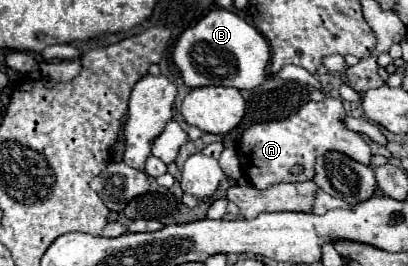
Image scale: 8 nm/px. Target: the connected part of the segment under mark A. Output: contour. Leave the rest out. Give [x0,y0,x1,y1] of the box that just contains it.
[237,97,373,189]

